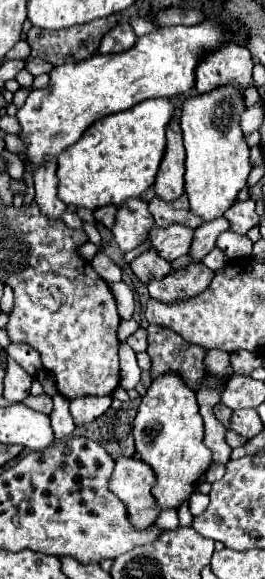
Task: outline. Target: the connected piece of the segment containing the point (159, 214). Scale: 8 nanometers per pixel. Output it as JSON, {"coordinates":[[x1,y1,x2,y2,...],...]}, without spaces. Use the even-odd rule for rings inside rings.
{"coordinates":[[182,194,180,198,172,200,172,202,166,202,160,196,154,196,150,200,148,208,150,208,150,214,156,220,156,226,168,226,172,222,180,222,184,226,198,228,204,222,202,218,198,218,198,216,194,216,190,212,190,202,188,202,188,196,186,194]]}

